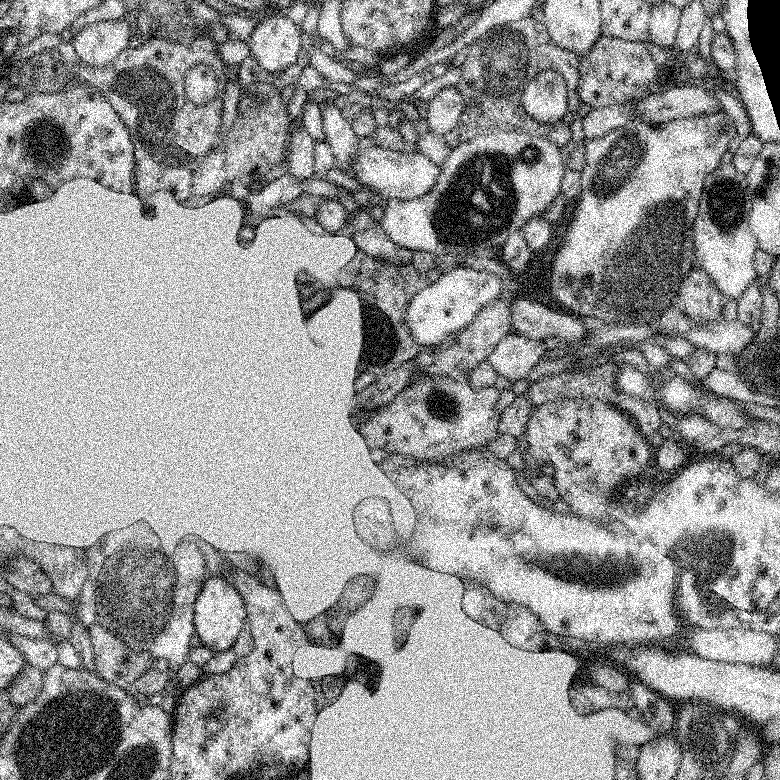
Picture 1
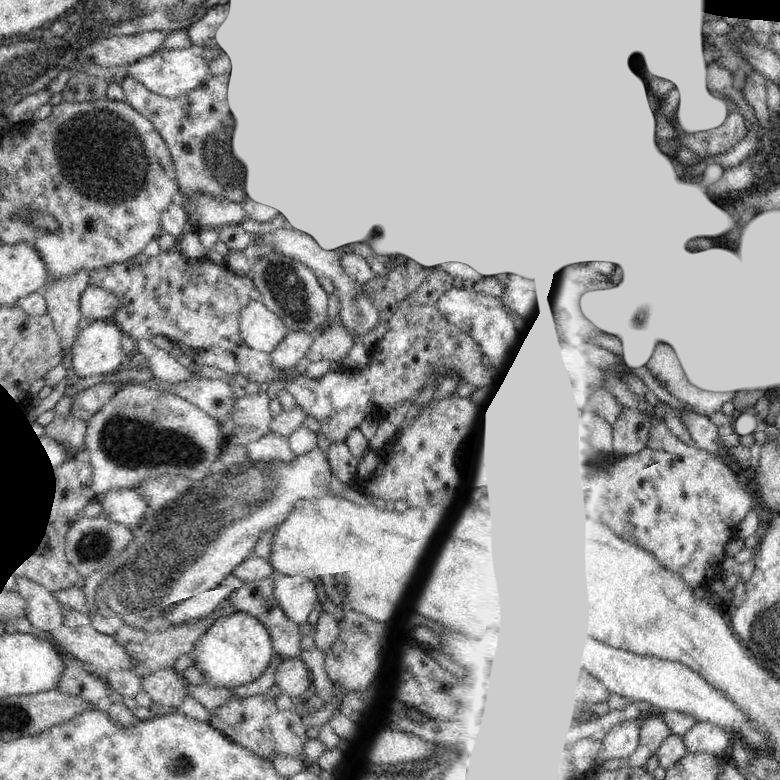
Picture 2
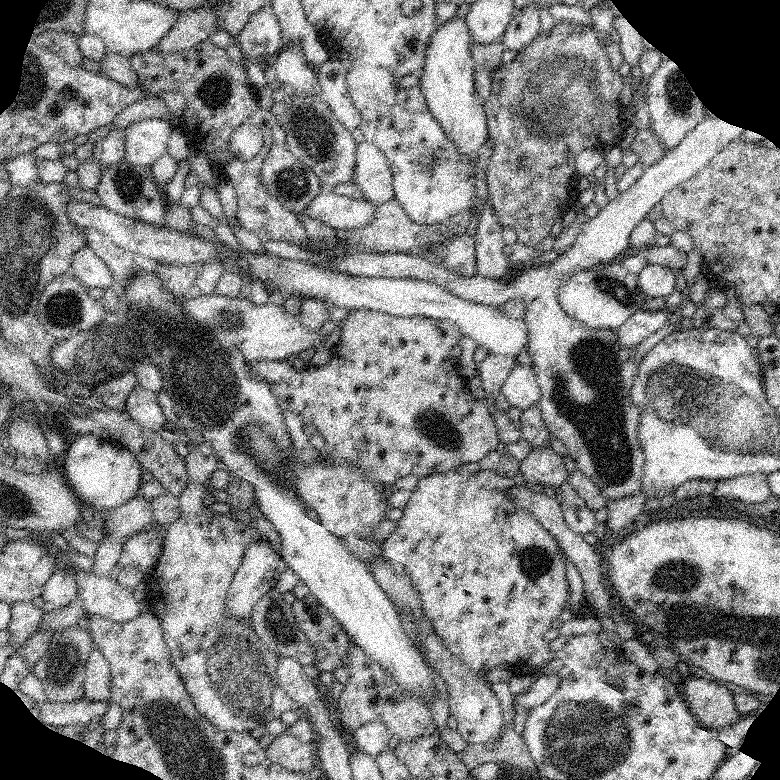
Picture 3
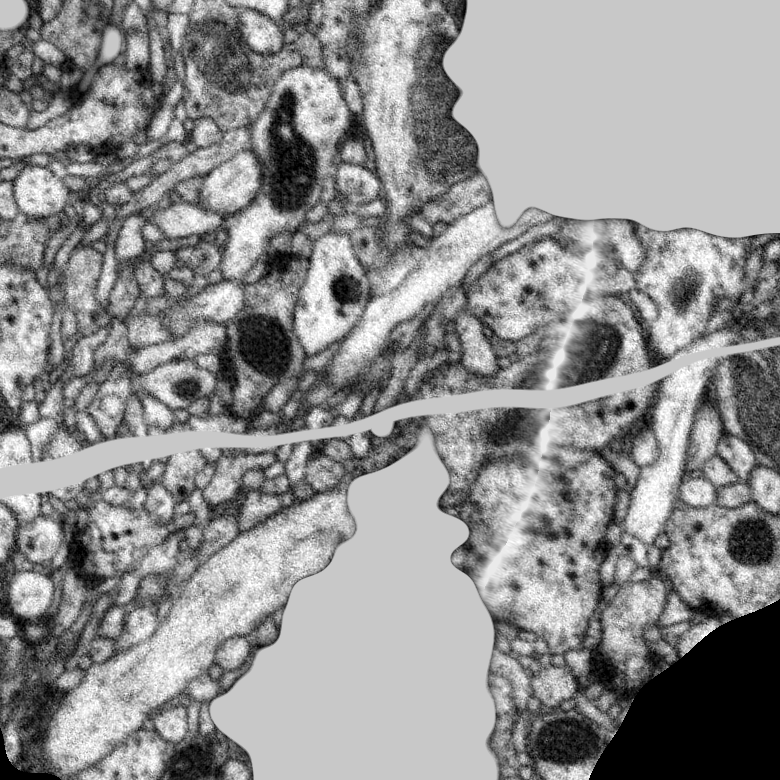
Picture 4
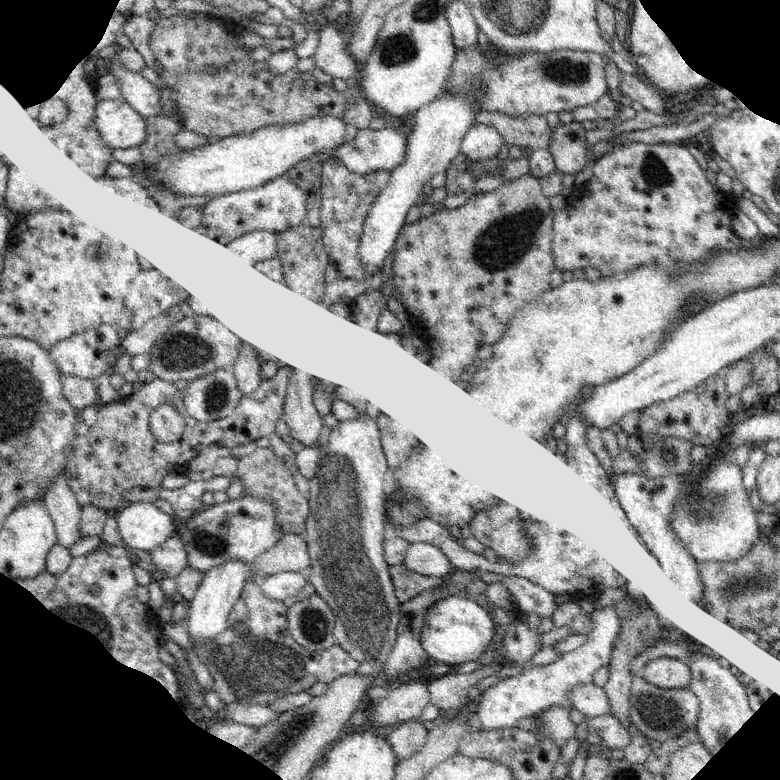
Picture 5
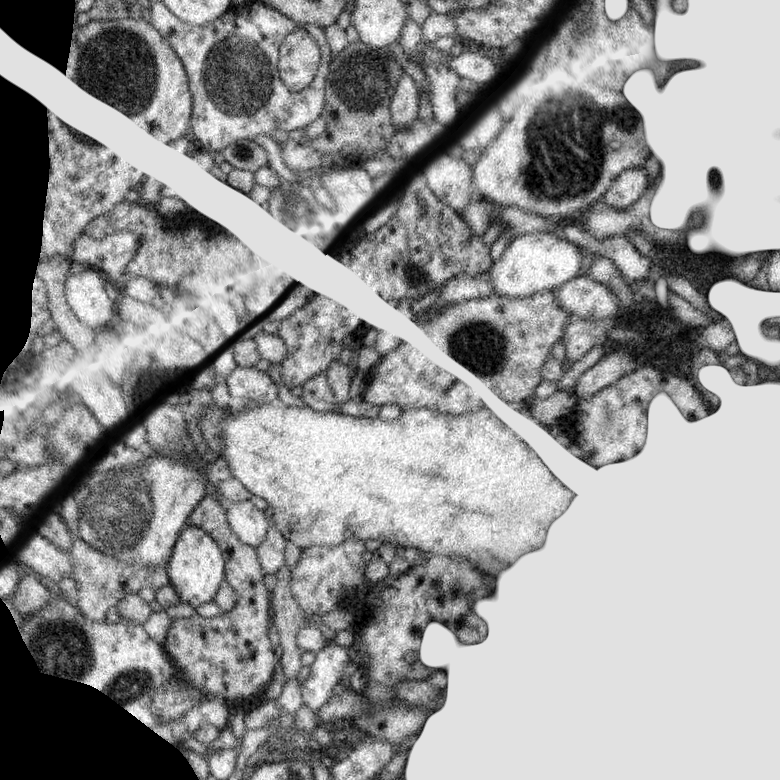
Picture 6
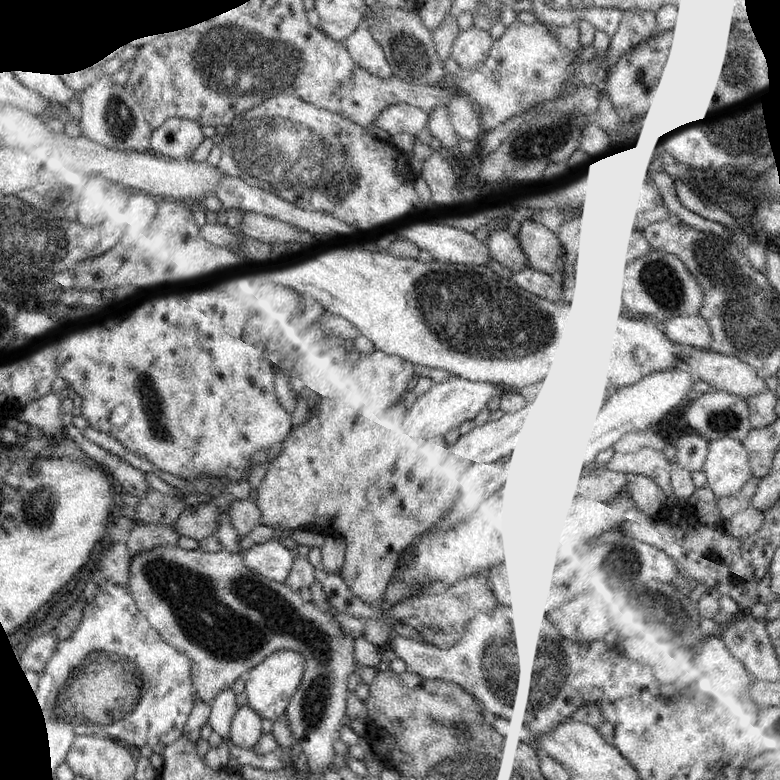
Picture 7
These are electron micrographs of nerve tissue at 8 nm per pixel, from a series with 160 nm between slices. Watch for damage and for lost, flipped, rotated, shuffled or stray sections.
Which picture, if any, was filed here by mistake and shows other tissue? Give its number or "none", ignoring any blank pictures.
none

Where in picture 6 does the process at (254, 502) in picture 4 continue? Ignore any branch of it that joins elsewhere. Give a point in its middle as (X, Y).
(244, 385)

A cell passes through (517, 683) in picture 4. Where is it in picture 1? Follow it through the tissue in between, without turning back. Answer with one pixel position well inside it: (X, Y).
(330, 692)

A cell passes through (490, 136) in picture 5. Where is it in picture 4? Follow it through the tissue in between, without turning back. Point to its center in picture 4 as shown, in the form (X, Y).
(336, 292)

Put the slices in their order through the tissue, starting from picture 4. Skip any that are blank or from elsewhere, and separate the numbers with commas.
4, 1, 6, 2, 5, 3, 7

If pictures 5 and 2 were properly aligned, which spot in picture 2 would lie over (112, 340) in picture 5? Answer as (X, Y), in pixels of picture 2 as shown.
(227, 207)

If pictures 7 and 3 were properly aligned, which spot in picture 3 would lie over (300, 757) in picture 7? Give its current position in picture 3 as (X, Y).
(634, 225)

